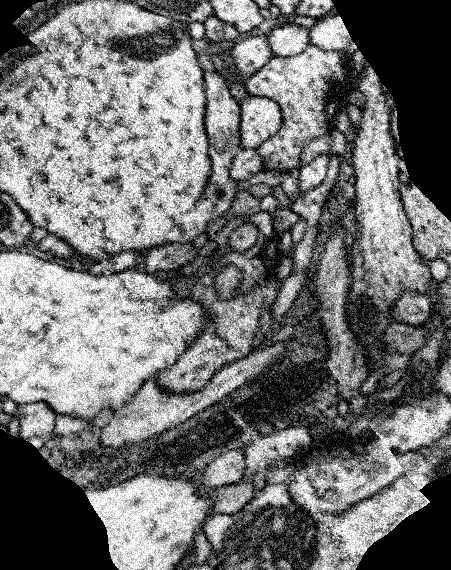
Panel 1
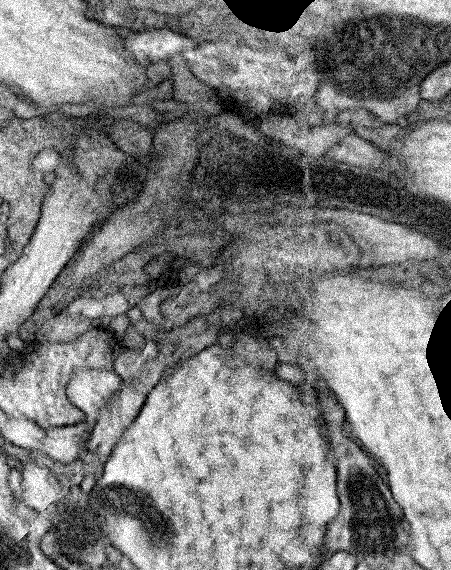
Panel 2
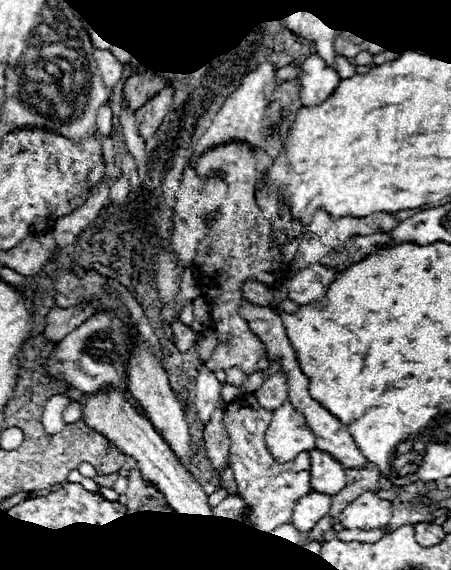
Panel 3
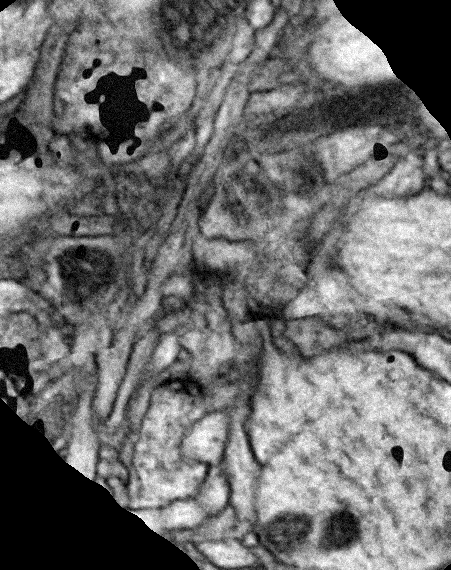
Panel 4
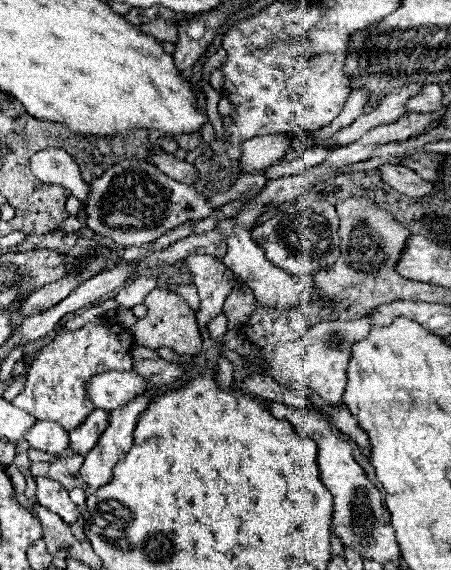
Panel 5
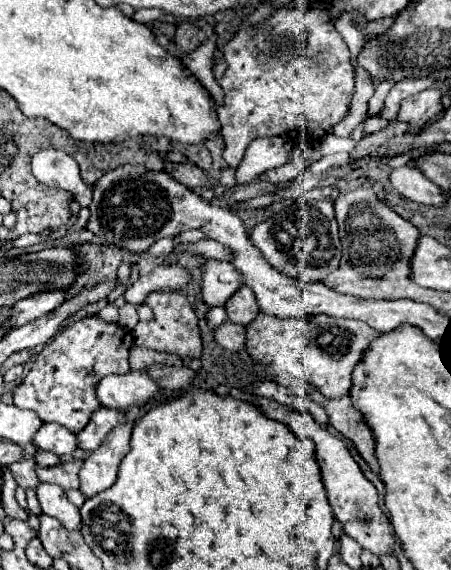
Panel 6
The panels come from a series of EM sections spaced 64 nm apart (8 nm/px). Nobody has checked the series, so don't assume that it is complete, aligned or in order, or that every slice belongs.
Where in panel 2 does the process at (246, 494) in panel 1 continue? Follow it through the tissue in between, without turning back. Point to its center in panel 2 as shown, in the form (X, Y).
(385, 136)

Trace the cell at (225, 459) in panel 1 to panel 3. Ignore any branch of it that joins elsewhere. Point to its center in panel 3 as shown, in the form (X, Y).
(150, 116)

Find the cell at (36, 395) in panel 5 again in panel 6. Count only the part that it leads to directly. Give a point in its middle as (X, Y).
(61, 389)

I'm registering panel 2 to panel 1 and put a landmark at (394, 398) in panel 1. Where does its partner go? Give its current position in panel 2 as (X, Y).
(164, 86)

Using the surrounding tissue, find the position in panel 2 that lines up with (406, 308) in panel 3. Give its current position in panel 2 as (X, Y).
(260, 458)

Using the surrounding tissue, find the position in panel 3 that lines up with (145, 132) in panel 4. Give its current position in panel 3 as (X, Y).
(79, 198)

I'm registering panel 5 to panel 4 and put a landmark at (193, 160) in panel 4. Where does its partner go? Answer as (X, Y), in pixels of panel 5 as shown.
(287, 172)

